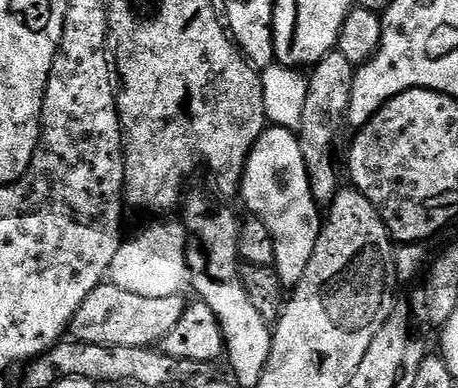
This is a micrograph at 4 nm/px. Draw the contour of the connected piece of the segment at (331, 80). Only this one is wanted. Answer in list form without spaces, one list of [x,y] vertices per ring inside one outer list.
[[[335,50],[327,54],[319,64],[313,65],[308,72],[302,126],[297,129],[296,135],[302,141],[302,153],[310,175],[312,194],[319,206],[333,204],[340,191],[338,164],[334,161],[334,143],[337,142],[342,128],[347,127],[346,116],[348,104],[352,102],[355,71],[356,65],[348,62],[344,54]]]

